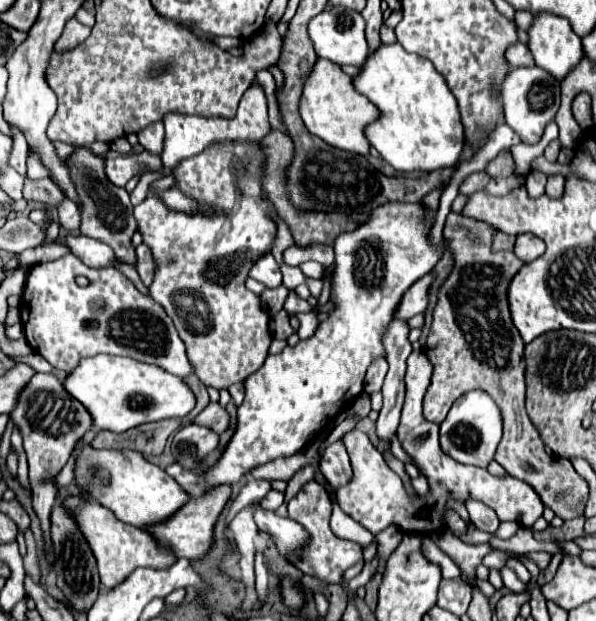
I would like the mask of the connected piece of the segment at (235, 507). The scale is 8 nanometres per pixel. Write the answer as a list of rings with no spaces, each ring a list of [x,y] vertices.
[[[248,480],[248,484],[240,490],[240,494],[234,498],[228,514],[226,514],[226,524],[230,524],[230,520],[248,504],[258,504],[266,494],[270,492],[270,482],[266,480]]]

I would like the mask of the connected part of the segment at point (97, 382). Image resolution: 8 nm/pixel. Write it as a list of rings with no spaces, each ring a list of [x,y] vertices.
[[[98,354],[94,358],[82,358],[82,362],[68,372],[64,388],[90,410],[96,428],[110,432],[126,432],[146,422],[186,416],[194,408],[194,394],[182,378],[160,370],[158,366],[148,366],[122,356]]]

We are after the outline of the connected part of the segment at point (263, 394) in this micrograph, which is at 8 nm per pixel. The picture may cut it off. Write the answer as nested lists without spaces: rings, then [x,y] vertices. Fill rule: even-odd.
[[[420,202],[416,204],[384,204],[372,212],[370,222],[362,224],[354,232],[340,234],[334,242],[336,252],[336,270],[332,276],[332,300],[336,310],[330,312],[328,320],[320,322],[316,334],[308,340],[300,340],[294,348],[286,346],[280,354],[270,354],[260,370],[250,374],[244,380],[244,402],[238,406],[236,414],[236,430],[226,444],[220,460],[208,468],[202,476],[202,488],[196,472],[186,472],[178,464],[170,464],[166,472],[190,494],[190,498],[198,498],[204,492],[212,490],[212,486],[220,484],[236,484],[244,474],[248,474],[254,466],[272,462],[274,458],[286,458],[300,452],[310,440],[314,440],[328,420],[342,408],[348,408],[354,398],[364,390],[364,374],[376,356],[384,354],[382,334],[384,328],[392,322],[392,314],[402,298],[402,294],[424,274],[428,274],[442,256],[442,250],[430,246],[428,232],[434,224],[436,212],[426,212]]]

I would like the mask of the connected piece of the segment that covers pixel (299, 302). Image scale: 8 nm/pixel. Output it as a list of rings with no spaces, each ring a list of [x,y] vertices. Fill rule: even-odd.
[[[291,290],[283,308],[289,314],[304,313],[304,312],[325,312],[328,313],[334,308],[331,300],[329,300],[325,305],[311,307],[307,300],[303,300],[298,297],[294,290]]]

